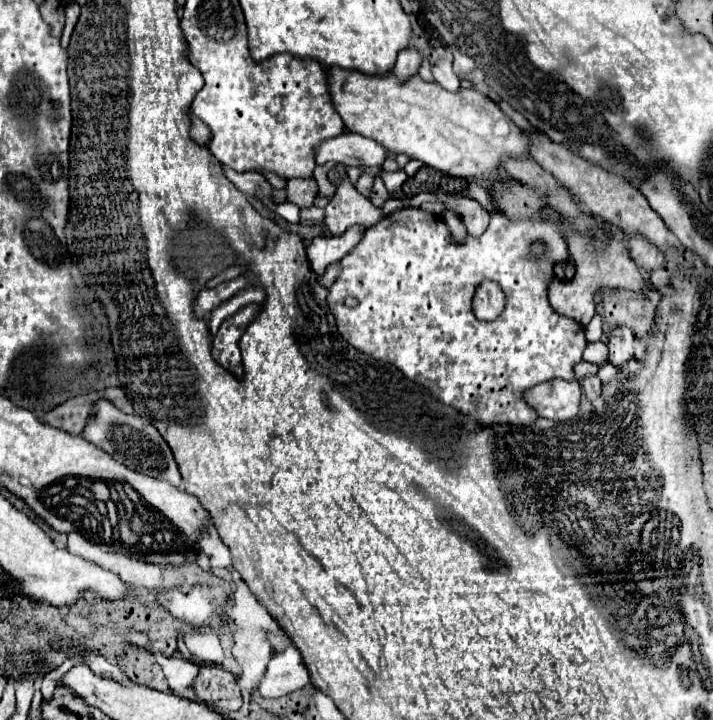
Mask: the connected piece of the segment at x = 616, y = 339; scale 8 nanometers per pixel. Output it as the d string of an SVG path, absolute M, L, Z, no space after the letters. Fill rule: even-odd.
M618 325L608 333L608 359L614 367L622 367L628 363L628 359L634 357L634 333L624 327Z

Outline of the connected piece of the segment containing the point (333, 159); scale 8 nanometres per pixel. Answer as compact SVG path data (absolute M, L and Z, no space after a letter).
M344 131L338 137L332 137L328 141L322 141L316 149L316 163L318 165L352 165L352 167L366 167L376 169L382 167L386 159L384 147L380 147L372 139L364 139L362 135Z

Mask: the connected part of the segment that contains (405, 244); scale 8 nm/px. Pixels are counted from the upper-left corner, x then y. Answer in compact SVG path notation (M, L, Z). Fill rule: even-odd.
M410 207L366 229L356 249L342 259L344 269L330 287L328 305L348 343L370 357L396 365L408 379L426 387L442 403L452 405L484 425L528 425L538 419L538 415L524 403L522 391L556 377L566 381L576 379L574 365L582 359L588 343L584 329L574 319L558 315L548 303L548 283L554 277L552 267L566 259L566 243L550 223L508 221L504 215L492 215L488 229L480 237L468 235L458 243L440 215ZM536 241L544 243L544 253L538 257L530 251L530 245ZM484 279L496 281L506 293L506 309L494 321L480 321L472 313L472 295ZM346 297L356 297L358 307L348 309L344 305Z

